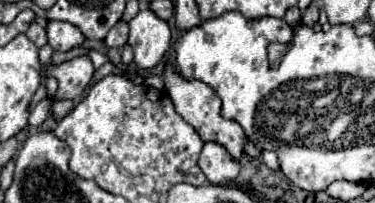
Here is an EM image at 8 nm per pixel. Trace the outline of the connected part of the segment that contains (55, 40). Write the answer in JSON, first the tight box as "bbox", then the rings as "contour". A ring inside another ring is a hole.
{"bbox":[48,21,84,51],"contour":[[[50,21],[48,23],[48,43],[54,51],[70,51],[84,43],[84,35],[78,27],[64,23],[64,21]]]}

